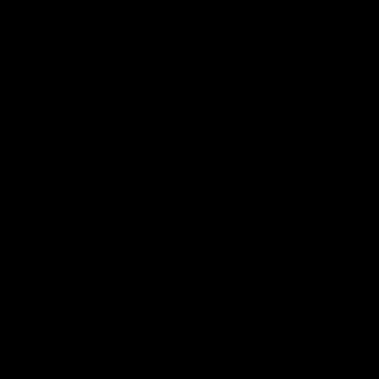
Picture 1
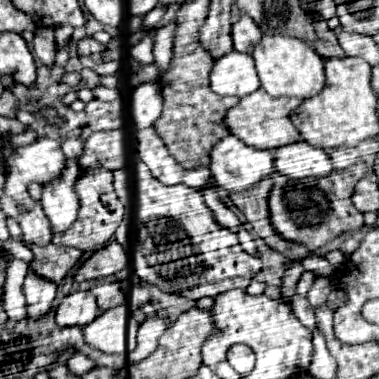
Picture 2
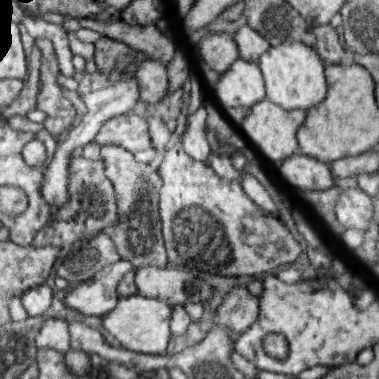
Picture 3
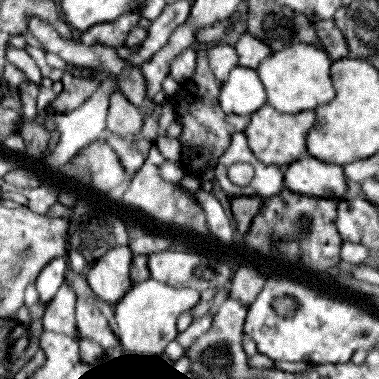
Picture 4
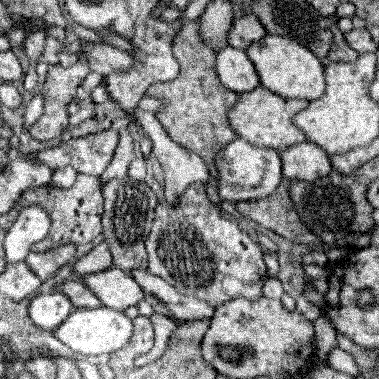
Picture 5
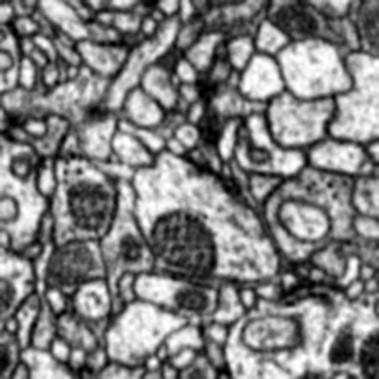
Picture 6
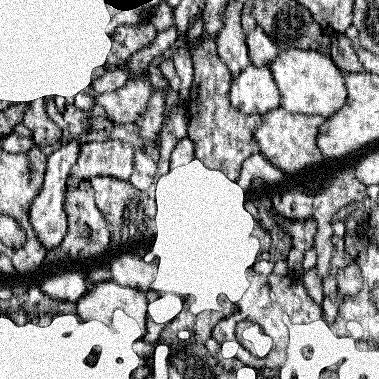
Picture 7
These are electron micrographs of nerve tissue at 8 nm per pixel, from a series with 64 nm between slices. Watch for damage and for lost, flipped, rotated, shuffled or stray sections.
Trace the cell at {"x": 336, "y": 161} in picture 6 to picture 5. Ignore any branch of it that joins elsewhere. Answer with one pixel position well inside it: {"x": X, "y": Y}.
{"x": 306, "y": 161}

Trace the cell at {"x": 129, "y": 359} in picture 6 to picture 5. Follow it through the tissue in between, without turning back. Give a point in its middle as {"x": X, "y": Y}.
{"x": 99, "y": 332}

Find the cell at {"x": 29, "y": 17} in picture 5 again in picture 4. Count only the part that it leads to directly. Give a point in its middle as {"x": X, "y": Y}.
{"x": 15, "y": 9}

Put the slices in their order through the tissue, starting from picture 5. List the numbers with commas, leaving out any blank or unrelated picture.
5, 2, 7, 3, 4, 6

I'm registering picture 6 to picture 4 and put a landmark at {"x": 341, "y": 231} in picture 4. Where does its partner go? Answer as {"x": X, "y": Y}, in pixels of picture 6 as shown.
{"x": 362, "y": 205}

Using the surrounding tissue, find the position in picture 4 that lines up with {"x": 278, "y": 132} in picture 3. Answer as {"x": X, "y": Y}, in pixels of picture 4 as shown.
{"x": 280, "y": 136}

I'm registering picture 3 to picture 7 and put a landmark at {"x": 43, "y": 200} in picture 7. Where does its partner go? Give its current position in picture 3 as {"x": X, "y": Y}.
{"x": 47, "y": 174}

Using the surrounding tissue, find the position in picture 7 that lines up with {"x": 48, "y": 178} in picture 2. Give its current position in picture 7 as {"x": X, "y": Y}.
{"x": 34, "y": 197}

